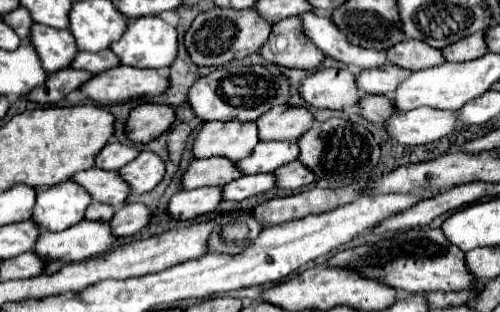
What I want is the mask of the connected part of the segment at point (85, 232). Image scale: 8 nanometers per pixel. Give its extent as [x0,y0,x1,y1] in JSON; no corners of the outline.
[34,221,116,261]

